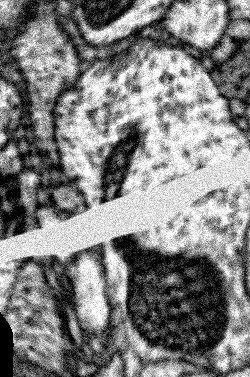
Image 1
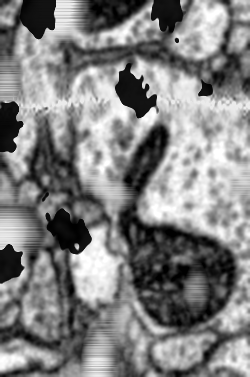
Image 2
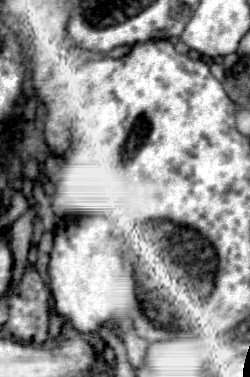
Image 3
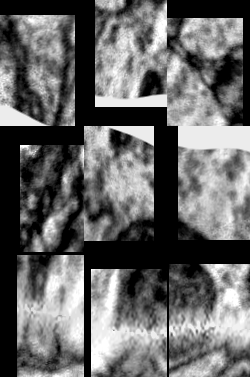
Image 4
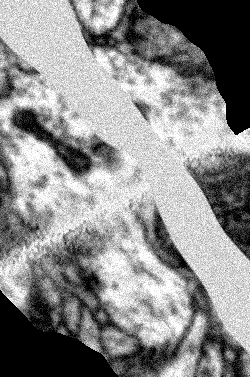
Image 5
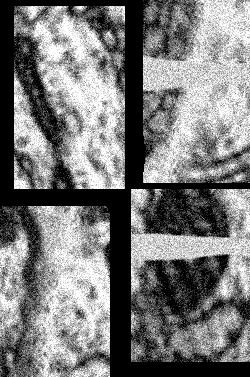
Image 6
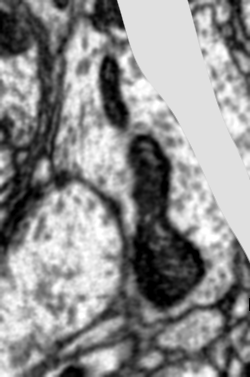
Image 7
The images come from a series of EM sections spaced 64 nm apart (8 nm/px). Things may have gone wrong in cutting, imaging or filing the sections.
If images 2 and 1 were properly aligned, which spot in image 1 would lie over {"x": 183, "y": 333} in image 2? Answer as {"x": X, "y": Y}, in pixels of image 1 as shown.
{"x": 179, "y": 357}

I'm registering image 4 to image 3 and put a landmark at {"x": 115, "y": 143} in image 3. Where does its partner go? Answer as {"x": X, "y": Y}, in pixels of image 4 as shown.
{"x": 101, "y": 139}

